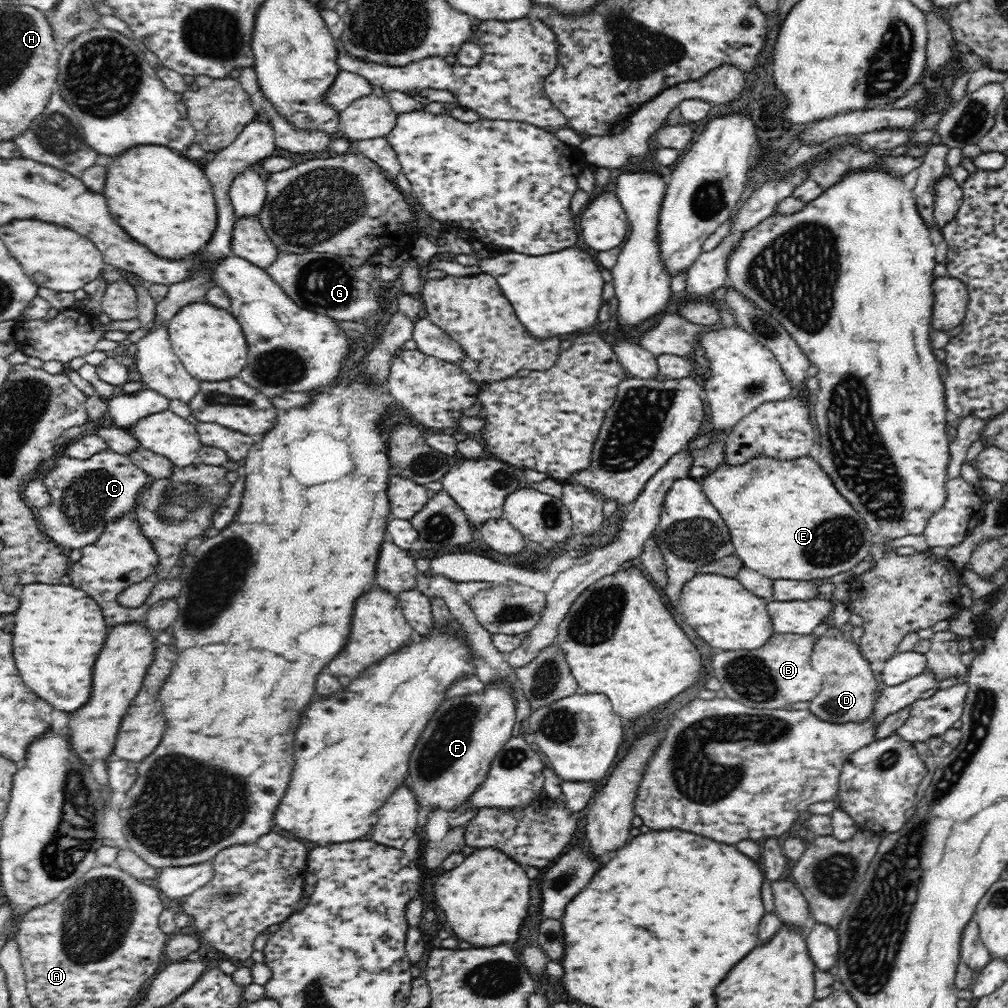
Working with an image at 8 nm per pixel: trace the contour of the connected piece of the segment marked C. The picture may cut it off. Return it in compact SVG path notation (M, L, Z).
M112 450L99 452L88 460L72 458L61 452L55 458L56 467L42 478L50 495L50 504L38 508L37 521L40 530L65 551L82 549L100 540L106 526L132 511L139 492L154 479L128 457Z

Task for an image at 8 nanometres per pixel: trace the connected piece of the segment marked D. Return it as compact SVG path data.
M824 625L819 629L821 637L816 641L812 652L813 672L820 674L823 685L820 694L809 701L808 710L817 719L832 724L863 723L873 713L876 698L877 681L870 663L862 657L859 646L840 633L835 627Z

